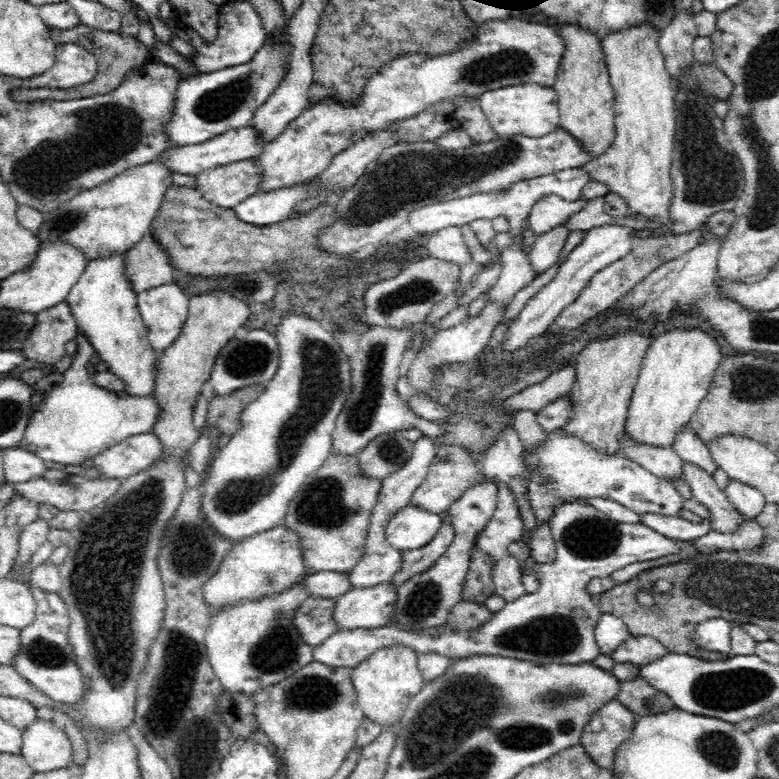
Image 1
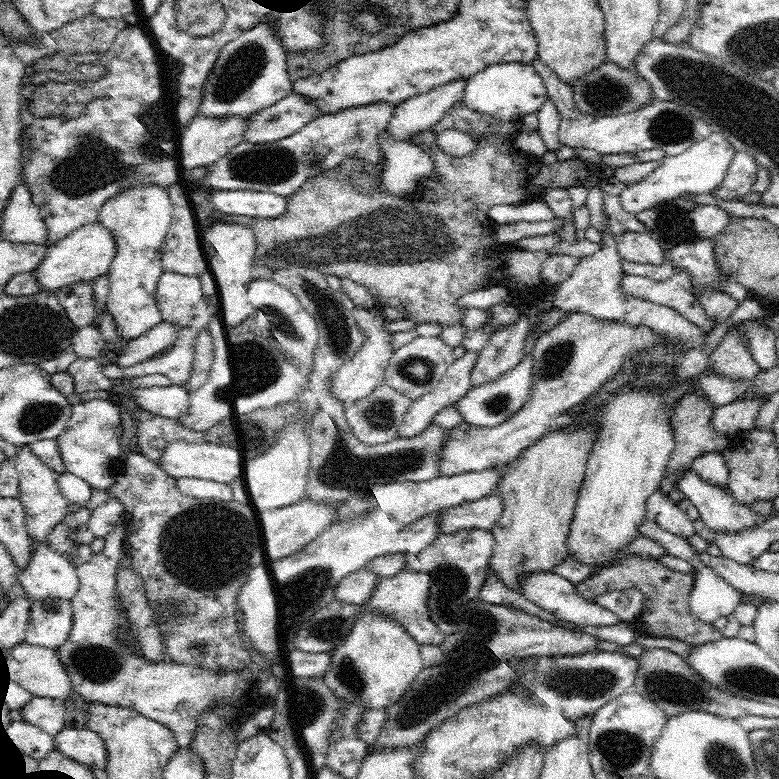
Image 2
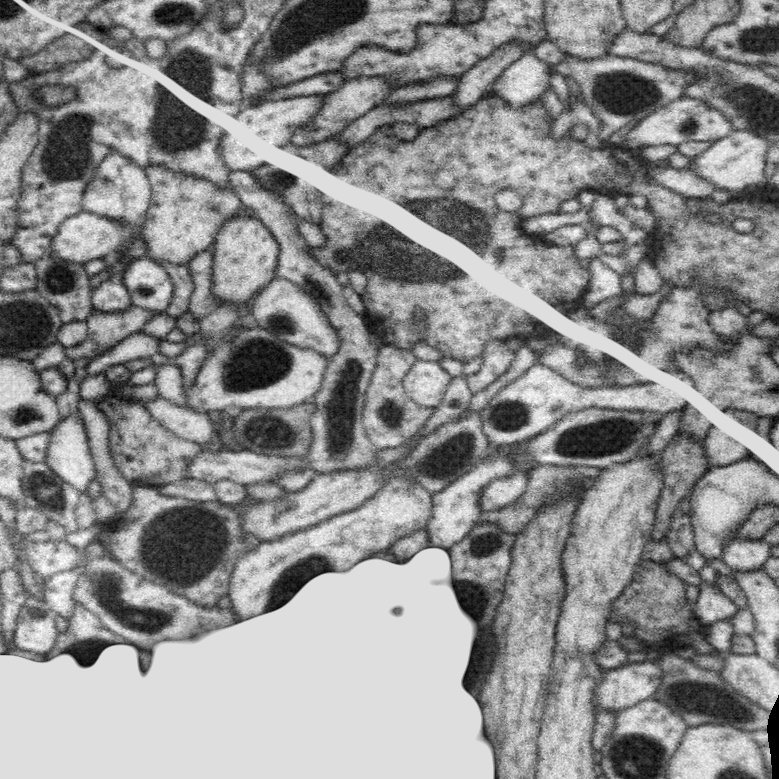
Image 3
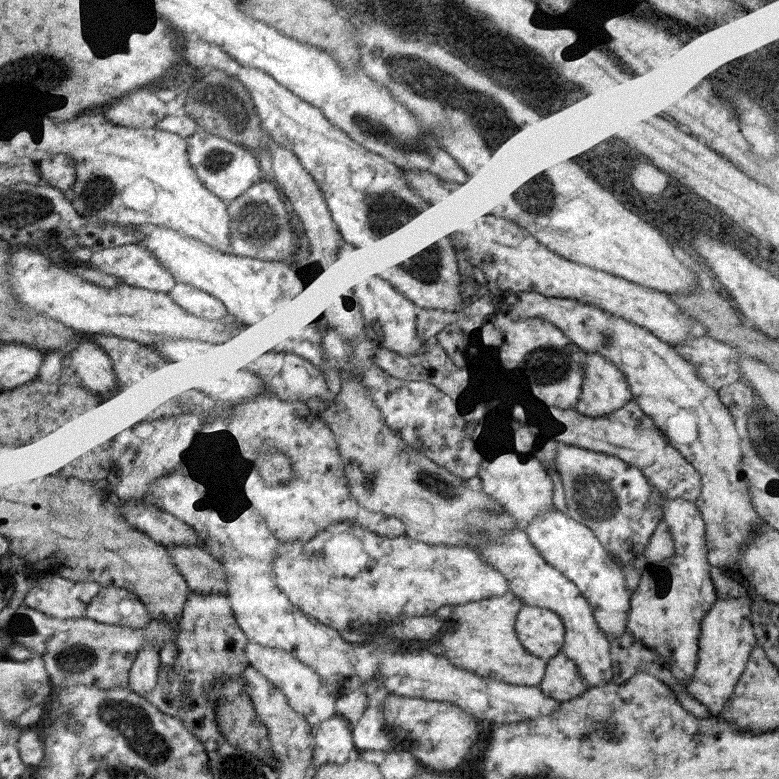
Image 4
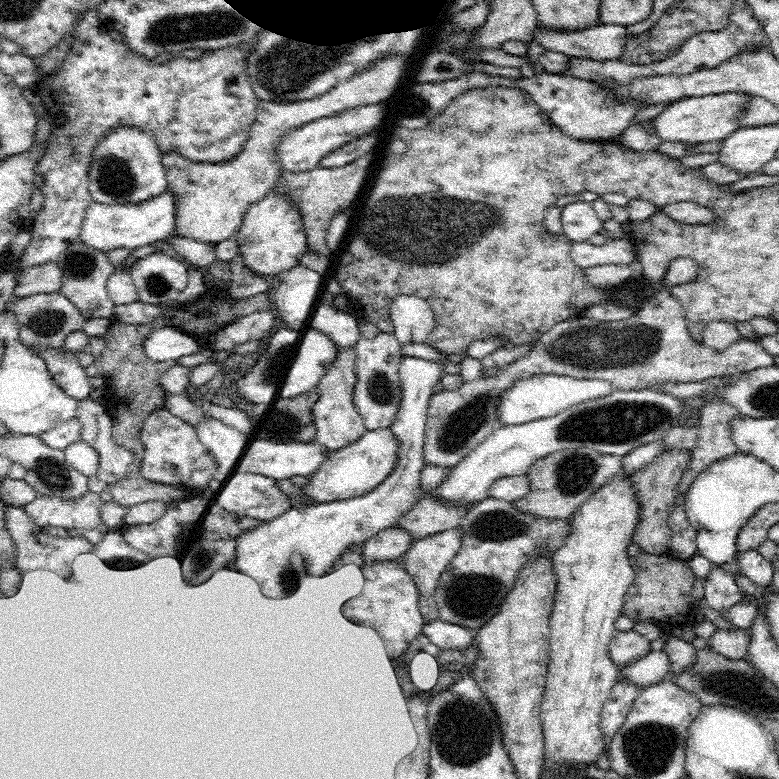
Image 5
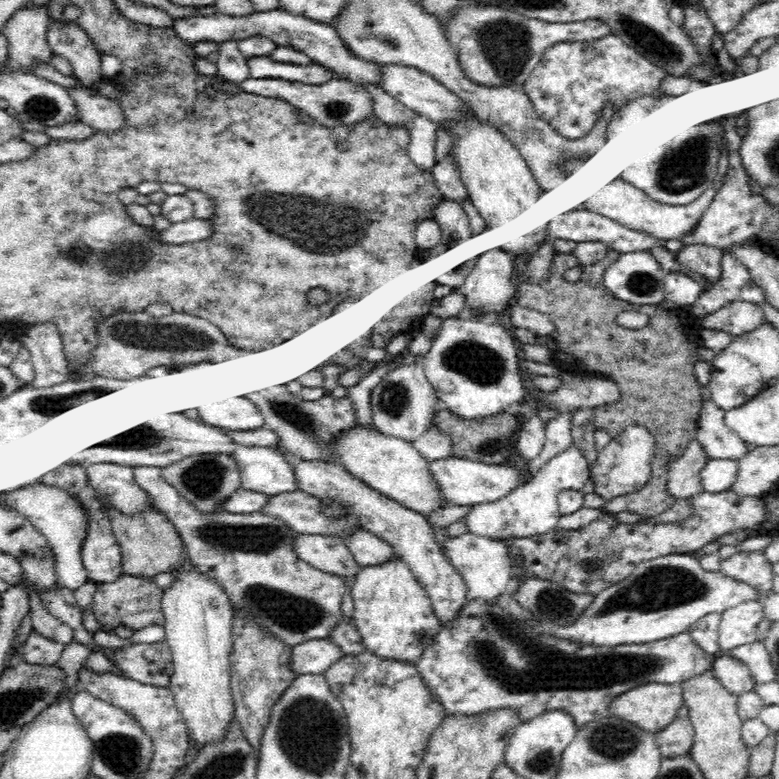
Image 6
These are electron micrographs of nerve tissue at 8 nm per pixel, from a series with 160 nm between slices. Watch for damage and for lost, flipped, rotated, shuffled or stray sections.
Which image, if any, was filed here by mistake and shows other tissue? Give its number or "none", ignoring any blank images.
4

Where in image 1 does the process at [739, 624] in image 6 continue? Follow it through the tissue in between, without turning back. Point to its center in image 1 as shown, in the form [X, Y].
[12, 603]

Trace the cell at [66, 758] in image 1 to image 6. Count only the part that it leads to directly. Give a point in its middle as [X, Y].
[674, 740]

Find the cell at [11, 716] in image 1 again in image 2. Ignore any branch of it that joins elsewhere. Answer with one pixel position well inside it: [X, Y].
[47, 715]

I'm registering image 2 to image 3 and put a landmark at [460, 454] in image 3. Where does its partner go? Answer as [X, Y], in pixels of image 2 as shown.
[449, 442]

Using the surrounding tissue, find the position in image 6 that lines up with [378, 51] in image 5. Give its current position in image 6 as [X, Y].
[418, 23]

